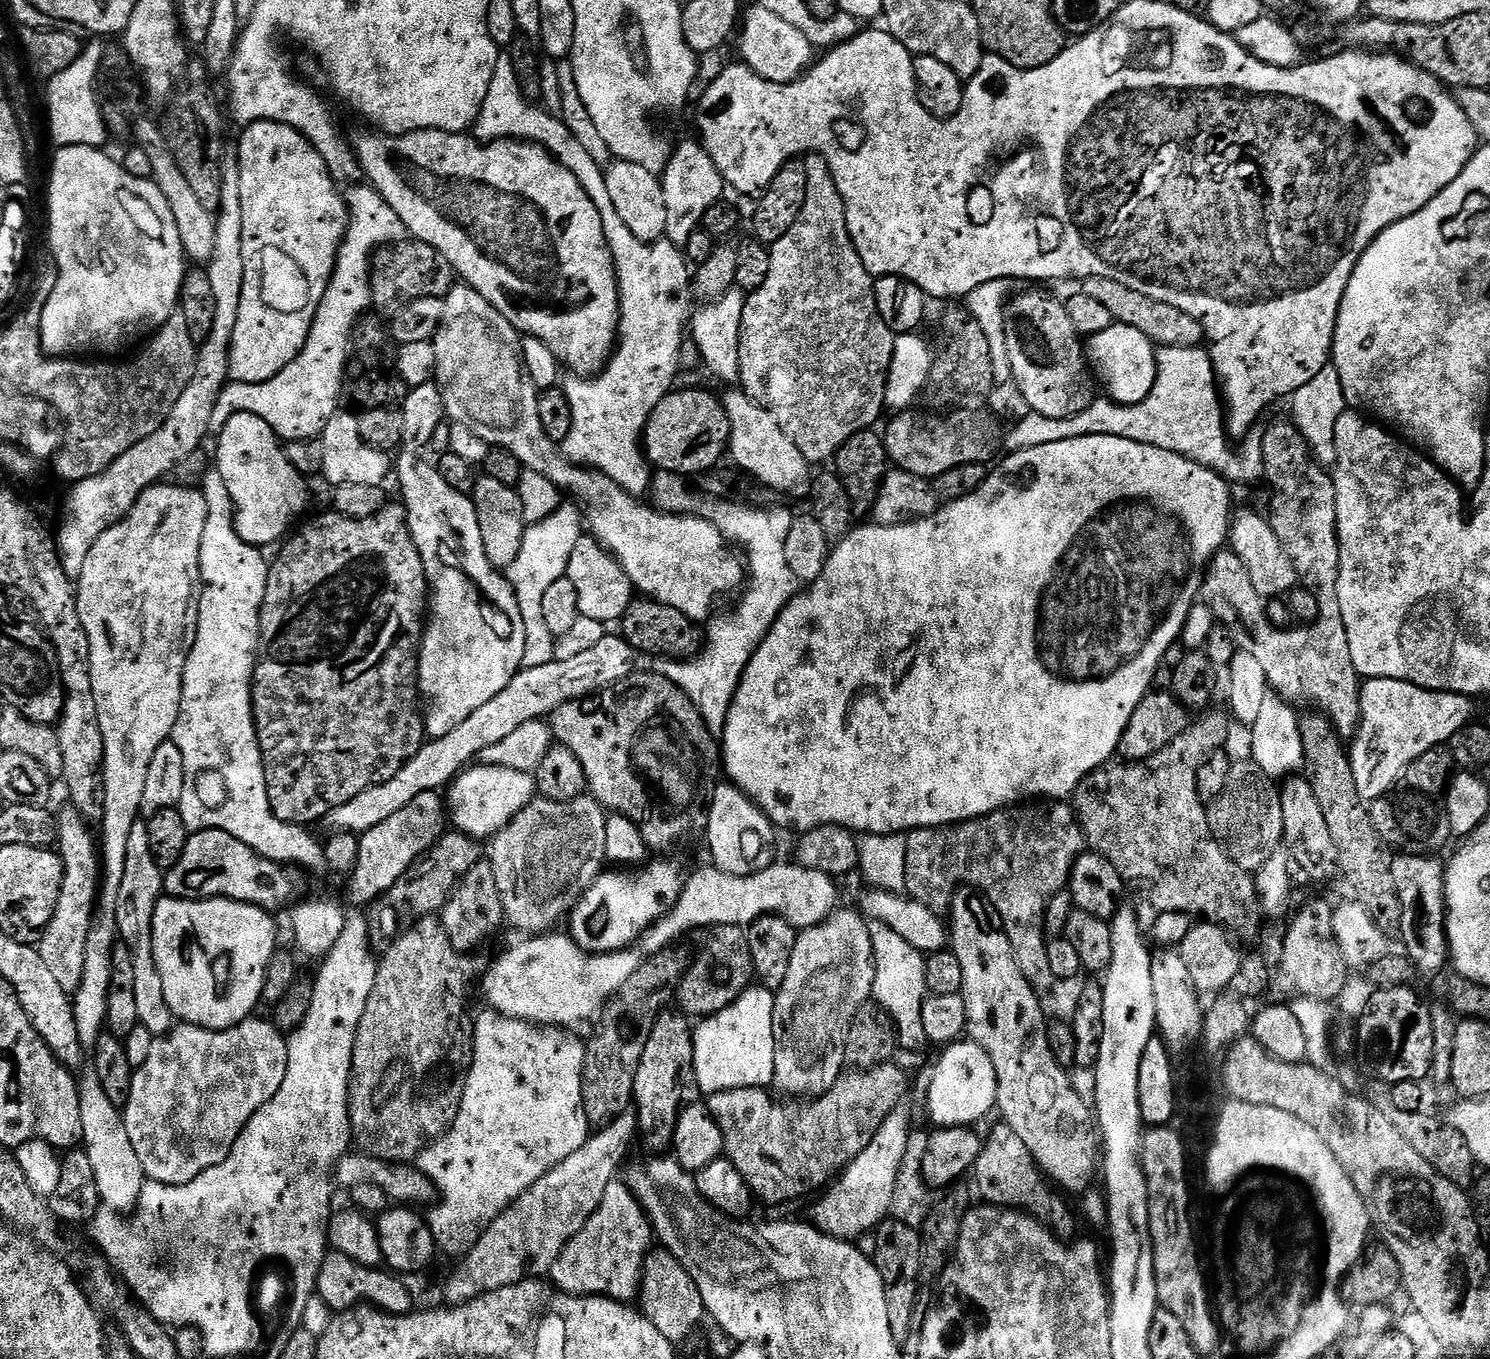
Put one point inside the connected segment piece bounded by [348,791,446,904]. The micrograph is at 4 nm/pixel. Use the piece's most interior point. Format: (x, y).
(387, 851)

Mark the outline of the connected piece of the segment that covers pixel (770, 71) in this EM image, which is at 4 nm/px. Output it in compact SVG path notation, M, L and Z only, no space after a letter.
M754 6L749 12L747 9L743 24L739 59L764 80L775 84L789 84L813 63L814 47L794 26L788 25L781 15L769 12L766 7Z

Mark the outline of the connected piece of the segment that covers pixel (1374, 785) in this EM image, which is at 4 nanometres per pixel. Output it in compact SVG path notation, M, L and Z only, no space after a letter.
M1369 680L1363 681L1360 689L1360 720L1350 746L1350 761L1357 786L1357 794L1364 802L1371 802L1387 797L1392 787L1401 783L1406 769L1422 754L1431 748L1447 745L1452 735L1469 727L1473 701L1466 696L1453 692L1427 692L1405 680Z

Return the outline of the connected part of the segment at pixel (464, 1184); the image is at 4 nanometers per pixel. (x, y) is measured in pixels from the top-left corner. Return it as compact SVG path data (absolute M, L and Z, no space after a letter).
M489 1015L477 1024L475 1021L464 1093L460 1095L460 1107L452 1123L416 1158L417 1168L433 1183L444 1202L444 1208L434 1208L426 1214L426 1222L436 1238L451 1234L454 1219L476 1222L504 1210L590 1137L583 1106L585 1045L559 1027L545 1030L525 1020Z

